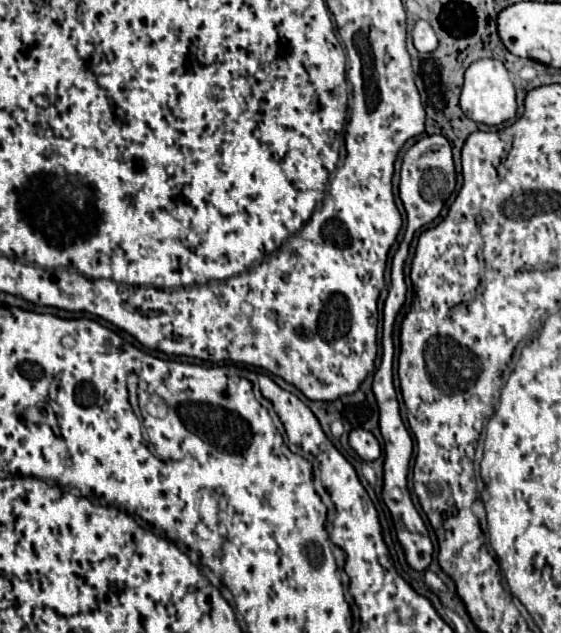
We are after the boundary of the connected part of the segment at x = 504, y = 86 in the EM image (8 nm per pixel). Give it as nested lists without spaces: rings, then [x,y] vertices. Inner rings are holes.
[[[479,59],[471,63],[465,71],[465,83],[461,89],[461,109],[463,113],[485,125],[501,125],[515,117],[517,103],[515,103],[515,89],[511,83],[511,77],[501,61],[497,59]]]

